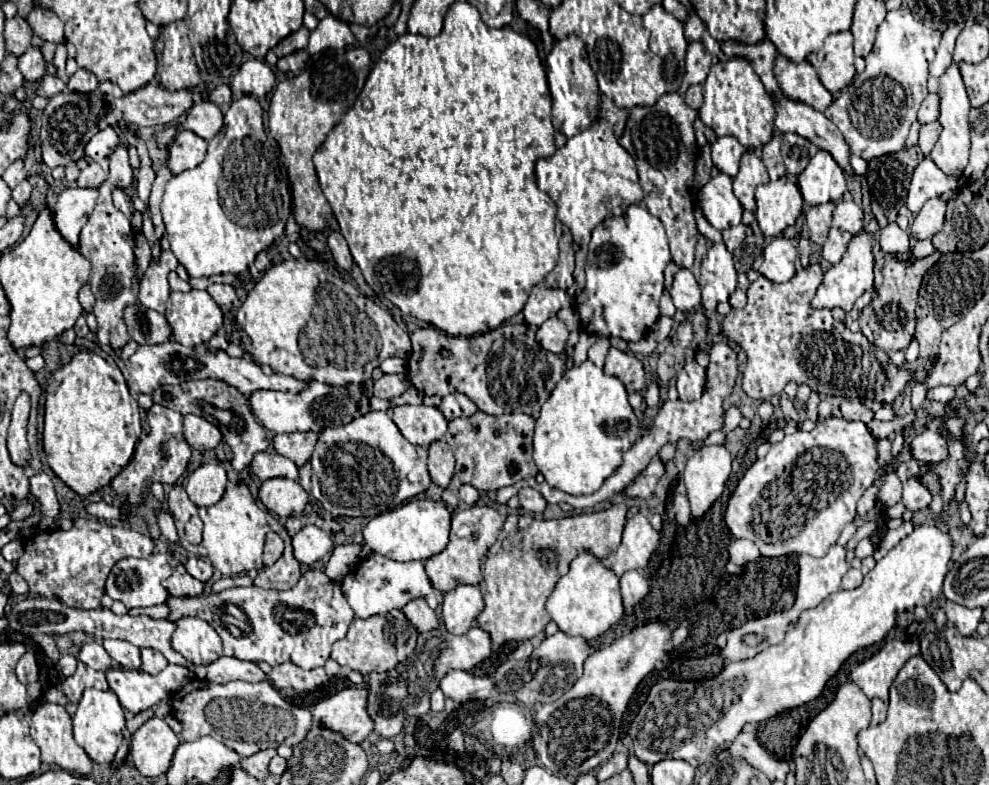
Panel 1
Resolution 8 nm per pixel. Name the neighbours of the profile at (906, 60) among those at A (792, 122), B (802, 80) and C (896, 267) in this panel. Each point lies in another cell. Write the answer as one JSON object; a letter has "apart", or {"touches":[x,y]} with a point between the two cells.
{"A":{"touches":[839,130]},"B":{"touches":[829,105]},"C":"apart"}

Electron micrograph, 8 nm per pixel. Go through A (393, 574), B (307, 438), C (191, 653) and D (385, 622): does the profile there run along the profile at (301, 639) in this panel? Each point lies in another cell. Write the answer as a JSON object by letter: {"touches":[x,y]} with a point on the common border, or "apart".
{"A":{"touches":[346,598]},"B":"apart","C":{"touches":[210,627]},"D":{"touches":[340,639]}}

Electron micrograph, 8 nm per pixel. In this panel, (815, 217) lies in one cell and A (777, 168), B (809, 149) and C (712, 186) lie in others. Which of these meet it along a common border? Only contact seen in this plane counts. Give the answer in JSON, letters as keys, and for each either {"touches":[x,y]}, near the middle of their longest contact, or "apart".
{"A":"apart","B":"apart","C":"apart"}

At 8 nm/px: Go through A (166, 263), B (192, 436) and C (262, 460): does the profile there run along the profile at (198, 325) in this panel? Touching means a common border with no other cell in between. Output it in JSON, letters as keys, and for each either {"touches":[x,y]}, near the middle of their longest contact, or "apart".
{"A":{"touches":[166,302]},"B":"apart","C":"apart"}

